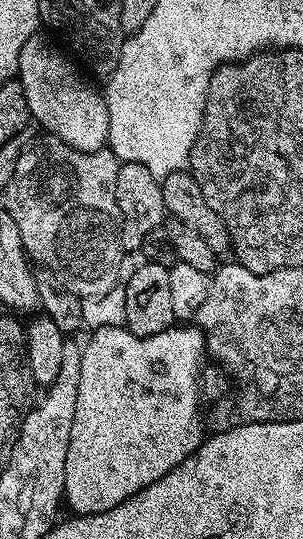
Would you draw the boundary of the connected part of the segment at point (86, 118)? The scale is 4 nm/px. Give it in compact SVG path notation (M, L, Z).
M42 35L30 37L28 43L20 47L17 76L24 87L24 95L28 95L30 116L39 126L42 124L46 128L43 130L49 136L59 137L76 151L91 153L105 149L110 139L105 96L101 92L98 94L74 70L75 62L65 52L62 53L57 53Z

